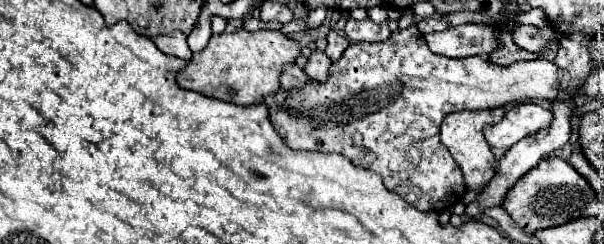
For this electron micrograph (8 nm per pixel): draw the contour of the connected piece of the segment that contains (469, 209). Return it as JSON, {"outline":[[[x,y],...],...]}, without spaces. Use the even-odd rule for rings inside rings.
{"outline":[[[551,101],[551,111],[553,111],[553,125],[549,125],[549,129],[543,129],[543,133],[533,133],[533,137],[525,137],[519,143],[515,143],[497,163],[497,171],[493,181],[489,181],[489,185],[477,195],[475,201],[471,201],[465,207],[465,215],[467,217],[479,217],[483,213],[483,209],[487,207],[495,207],[501,205],[505,199],[505,193],[517,183],[519,177],[523,177],[529,169],[533,169],[549,151],[555,151],[559,147],[563,147],[569,141],[569,117],[573,113],[573,101]]]}

